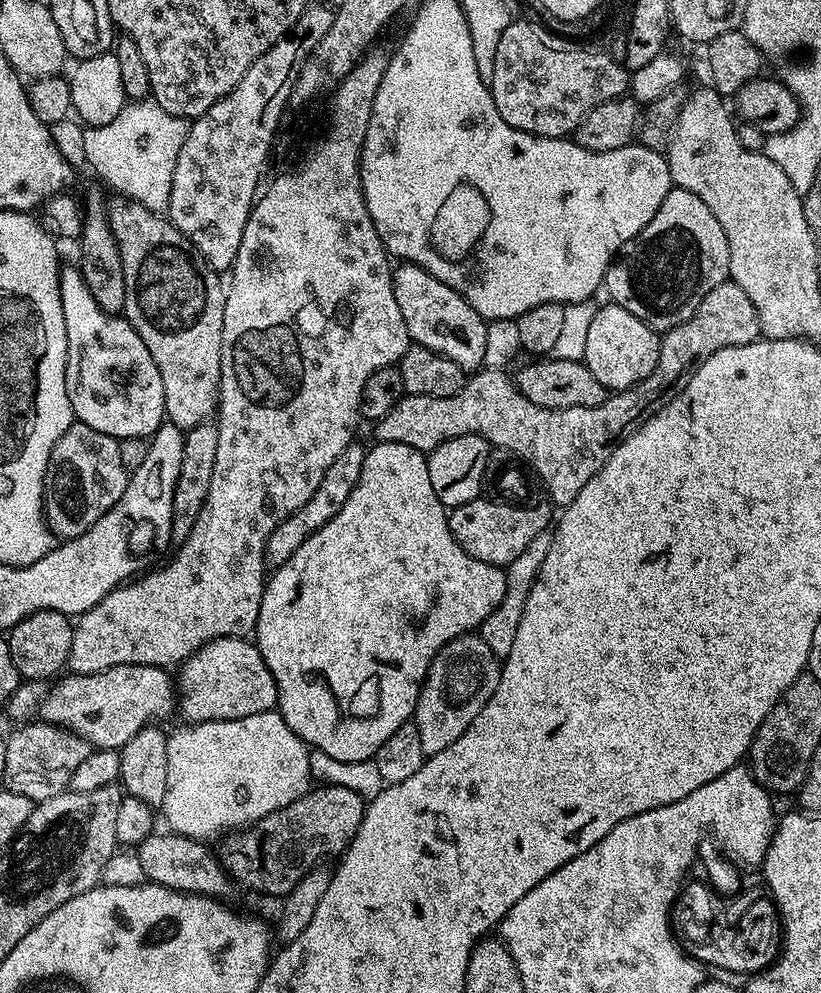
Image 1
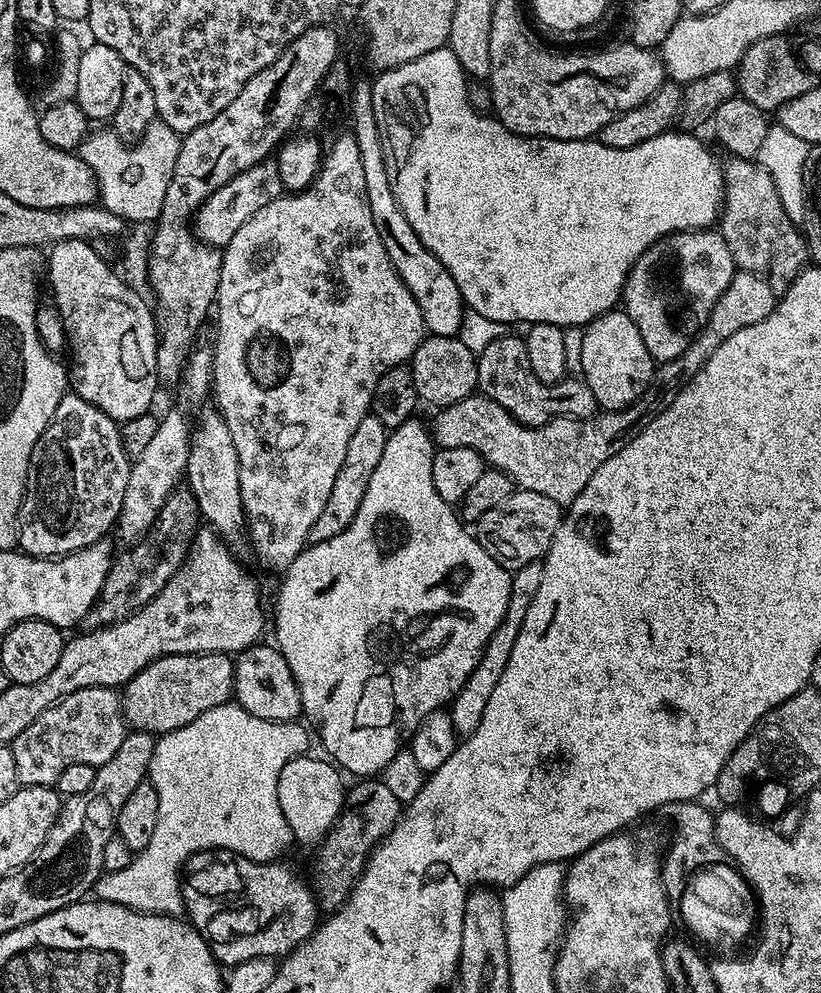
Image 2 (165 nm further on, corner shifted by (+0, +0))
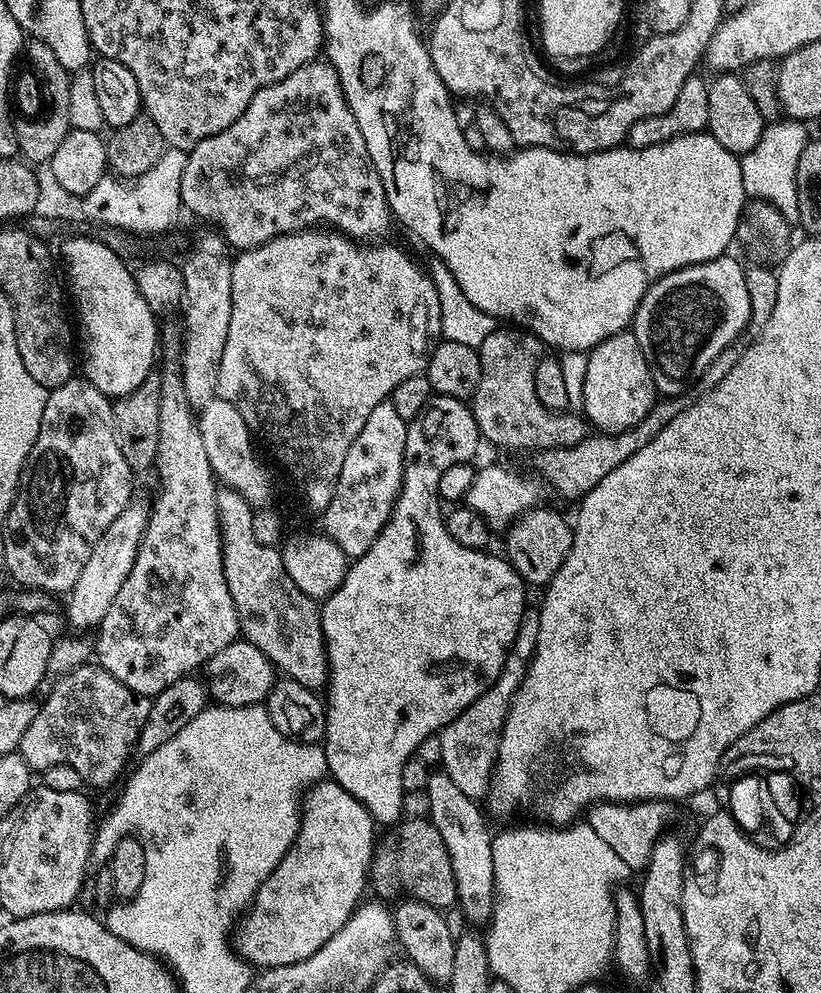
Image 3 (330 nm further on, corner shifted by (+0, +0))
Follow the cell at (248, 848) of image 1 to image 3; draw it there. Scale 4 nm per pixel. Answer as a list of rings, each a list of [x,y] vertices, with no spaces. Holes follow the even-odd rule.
[[[427,818],[405,819],[396,830],[392,844],[375,849],[370,869],[371,891],[373,888],[380,896],[396,897],[404,891],[405,897],[426,902],[431,908],[448,910],[453,907],[456,904],[456,883],[442,834],[434,830],[432,821]]]

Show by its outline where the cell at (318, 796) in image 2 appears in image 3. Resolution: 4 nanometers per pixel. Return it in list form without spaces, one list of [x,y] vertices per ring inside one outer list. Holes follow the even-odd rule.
[[[331,778],[316,781],[302,797],[300,829],[290,846],[290,850],[286,850],[282,862],[278,862],[278,866],[270,874],[270,878],[266,878],[266,882],[262,882],[262,886],[256,892],[256,896],[252,900],[250,907],[241,915],[238,923],[235,925],[234,931],[231,933],[230,939],[233,948],[236,950],[236,955],[242,957],[247,964],[263,970],[266,968],[277,968],[278,966],[290,966],[294,962],[302,962],[306,958],[310,958],[310,954],[322,950],[322,946],[326,946],[326,942],[330,942],[330,938],[334,938],[334,934],[338,934],[338,930],[342,930],[344,923],[352,917],[352,913],[356,911],[358,905],[361,903],[362,897],[360,895],[363,894],[364,888],[366,892],[366,885],[370,880],[374,845],[377,843],[377,841],[375,842],[375,830],[377,831],[374,827],[372,816],[366,810],[366,806],[354,798],[354,794],[342,790],[342,786]]]

